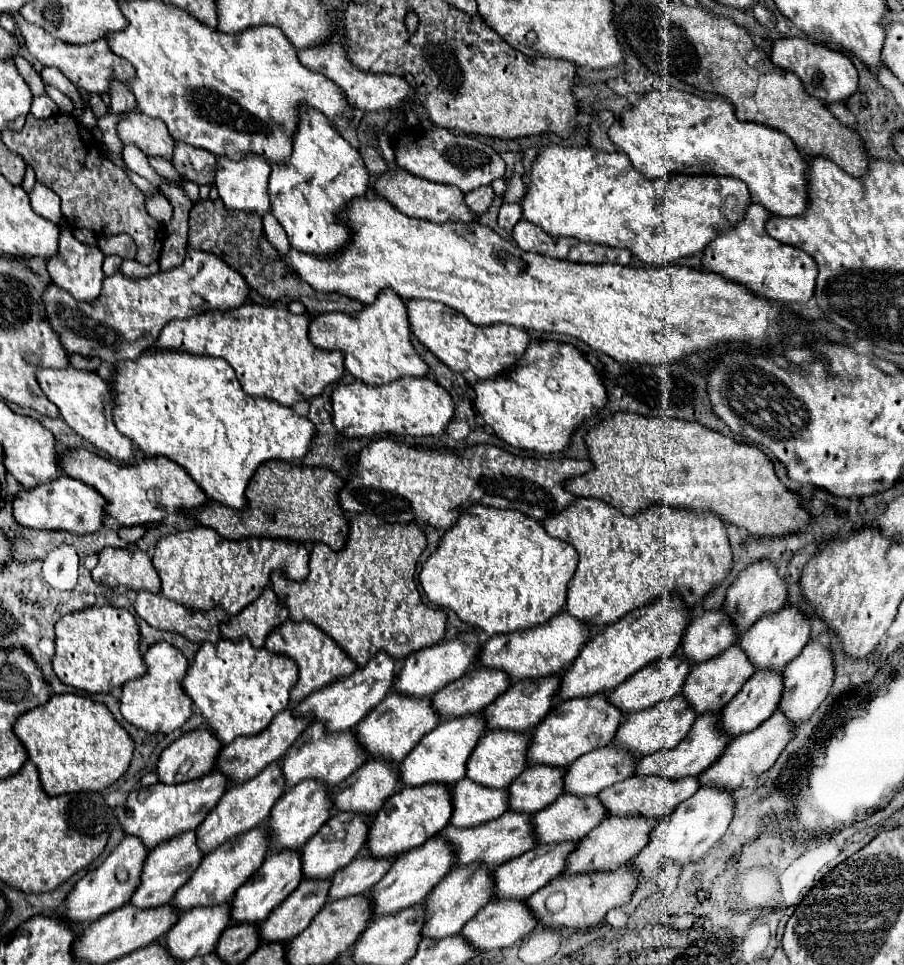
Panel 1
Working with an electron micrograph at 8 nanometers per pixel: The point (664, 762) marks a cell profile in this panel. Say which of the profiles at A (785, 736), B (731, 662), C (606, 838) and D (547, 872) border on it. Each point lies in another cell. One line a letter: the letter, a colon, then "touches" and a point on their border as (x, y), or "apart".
A: touches (717, 759)
B: touches (708, 712)
C: apart
D: apart

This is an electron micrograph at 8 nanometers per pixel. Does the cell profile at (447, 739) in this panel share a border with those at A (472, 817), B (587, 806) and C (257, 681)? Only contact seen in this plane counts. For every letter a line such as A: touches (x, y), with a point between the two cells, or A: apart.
A: touches (457, 781)
B: apart
C: apart

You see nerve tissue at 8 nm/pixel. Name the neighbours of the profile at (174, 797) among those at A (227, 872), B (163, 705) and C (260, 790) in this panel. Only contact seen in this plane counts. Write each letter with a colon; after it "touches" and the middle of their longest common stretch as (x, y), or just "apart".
A: apart
B: apart
C: touches (213, 807)

